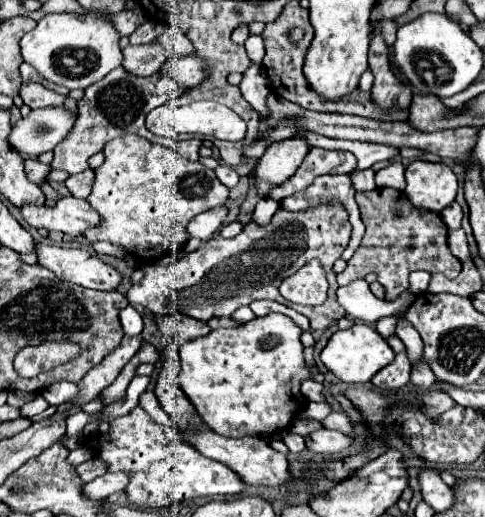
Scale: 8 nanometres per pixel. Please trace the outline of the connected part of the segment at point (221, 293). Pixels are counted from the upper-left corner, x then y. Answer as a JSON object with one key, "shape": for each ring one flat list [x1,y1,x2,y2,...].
{"shape":[[319,203,307,211,277,209,267,225,249,221,243,231,233,239,213,237,193,253,174,259,171,265,145,265,145,277,135,283,127,297,145,305,153,315,189,315,199,321,211,317,229,317,243,305,251,305,257,299,269,299,289,305,279,293,281,279,293,275,297,267,303,267,309,259,319,259,325,265,329,281,327,303,319,307,295,305,293,309,303,313,311,321,311,329,327,329,331,321,345,317,345,309,337,302,339,287,333,273,333,263,341,257,351,237,351,223,341,203]]}

